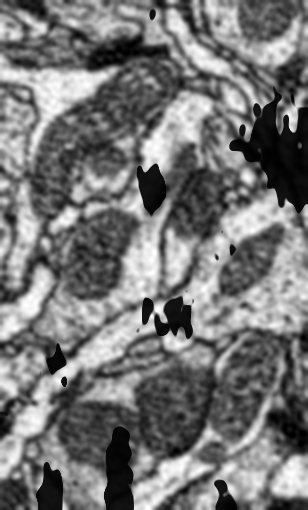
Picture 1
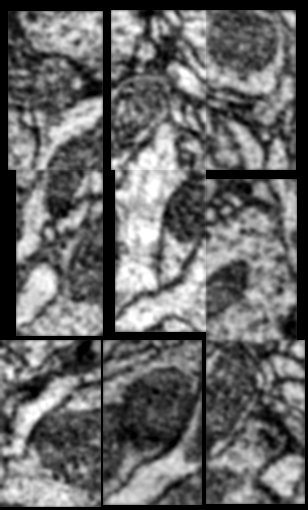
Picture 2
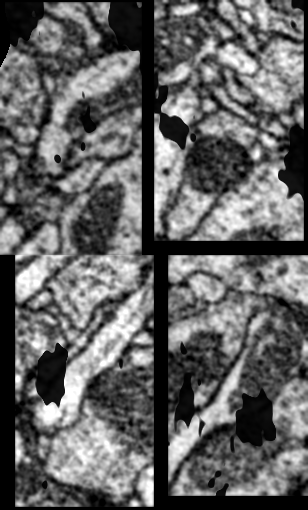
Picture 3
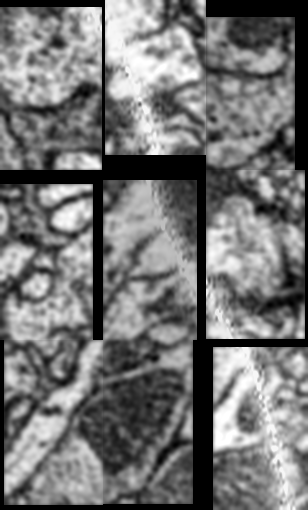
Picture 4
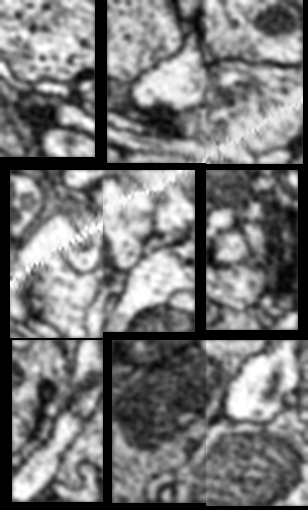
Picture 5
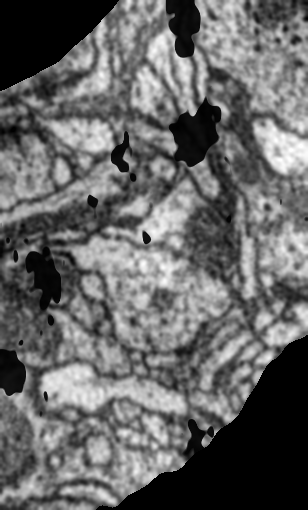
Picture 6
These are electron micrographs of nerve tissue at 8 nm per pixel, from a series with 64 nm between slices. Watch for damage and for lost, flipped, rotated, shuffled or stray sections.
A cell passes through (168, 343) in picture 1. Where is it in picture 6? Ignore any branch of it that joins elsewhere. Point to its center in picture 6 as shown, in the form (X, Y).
(91, 285)

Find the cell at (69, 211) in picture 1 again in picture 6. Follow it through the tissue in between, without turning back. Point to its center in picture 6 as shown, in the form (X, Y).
(162, 167)

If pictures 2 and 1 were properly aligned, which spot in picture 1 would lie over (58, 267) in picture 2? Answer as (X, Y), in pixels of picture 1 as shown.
(56, 260)

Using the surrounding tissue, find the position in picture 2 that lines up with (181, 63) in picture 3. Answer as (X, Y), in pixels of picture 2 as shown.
(150, 121)

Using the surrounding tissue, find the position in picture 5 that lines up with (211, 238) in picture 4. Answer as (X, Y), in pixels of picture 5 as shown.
(231, 234)

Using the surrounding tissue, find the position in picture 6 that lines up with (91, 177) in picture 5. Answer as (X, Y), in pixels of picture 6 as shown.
(151, 124)

